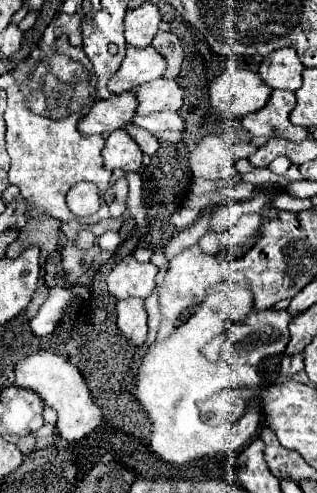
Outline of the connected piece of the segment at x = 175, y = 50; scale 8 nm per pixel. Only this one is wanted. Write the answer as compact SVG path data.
M159 31L151 43L151 47L155 47L167 61L167 69L165 69L165 79L177 79L181 63L183 63L183 49L181 49L181 41L175 33L171 31Z

